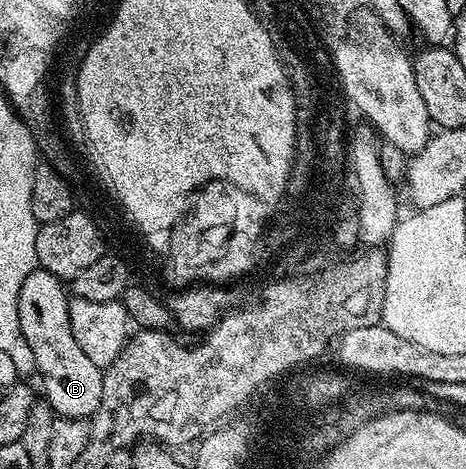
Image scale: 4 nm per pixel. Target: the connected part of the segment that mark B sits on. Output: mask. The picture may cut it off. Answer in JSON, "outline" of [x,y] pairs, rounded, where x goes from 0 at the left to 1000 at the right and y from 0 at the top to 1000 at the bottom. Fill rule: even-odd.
{"outline":[[[79,569],[56,603],[47,603],[39,638],[39,689],[56,731],[64,731],[84,802],[94,802],[92,844],[109,864],[114,881],[178,896],[195,891],[219,851],[223,800],[210,780],[193,774],[193,763],[159,723],[150,697],[148,640],[139,601]]]}

